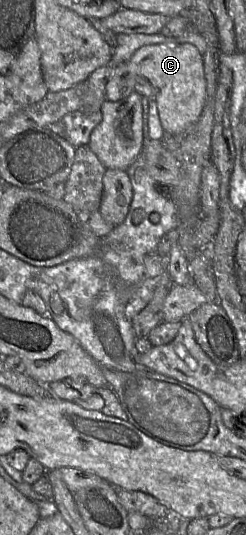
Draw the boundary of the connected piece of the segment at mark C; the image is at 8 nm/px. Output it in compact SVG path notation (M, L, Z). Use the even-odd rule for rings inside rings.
M165 43L140 47L128 61L113 65L106 83L106 99L118 101L127 97L135 91L139 77L147 79L156 90L155 101L165 134L182 134L198 121L206 104L207 85L203 57L195 45Z

